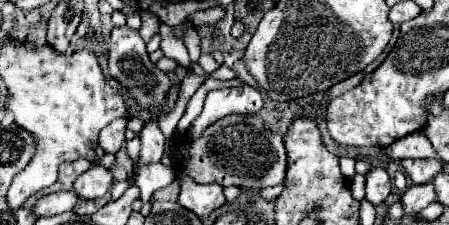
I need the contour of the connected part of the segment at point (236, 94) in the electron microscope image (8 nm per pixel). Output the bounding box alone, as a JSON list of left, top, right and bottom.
[189,85,263,137]

